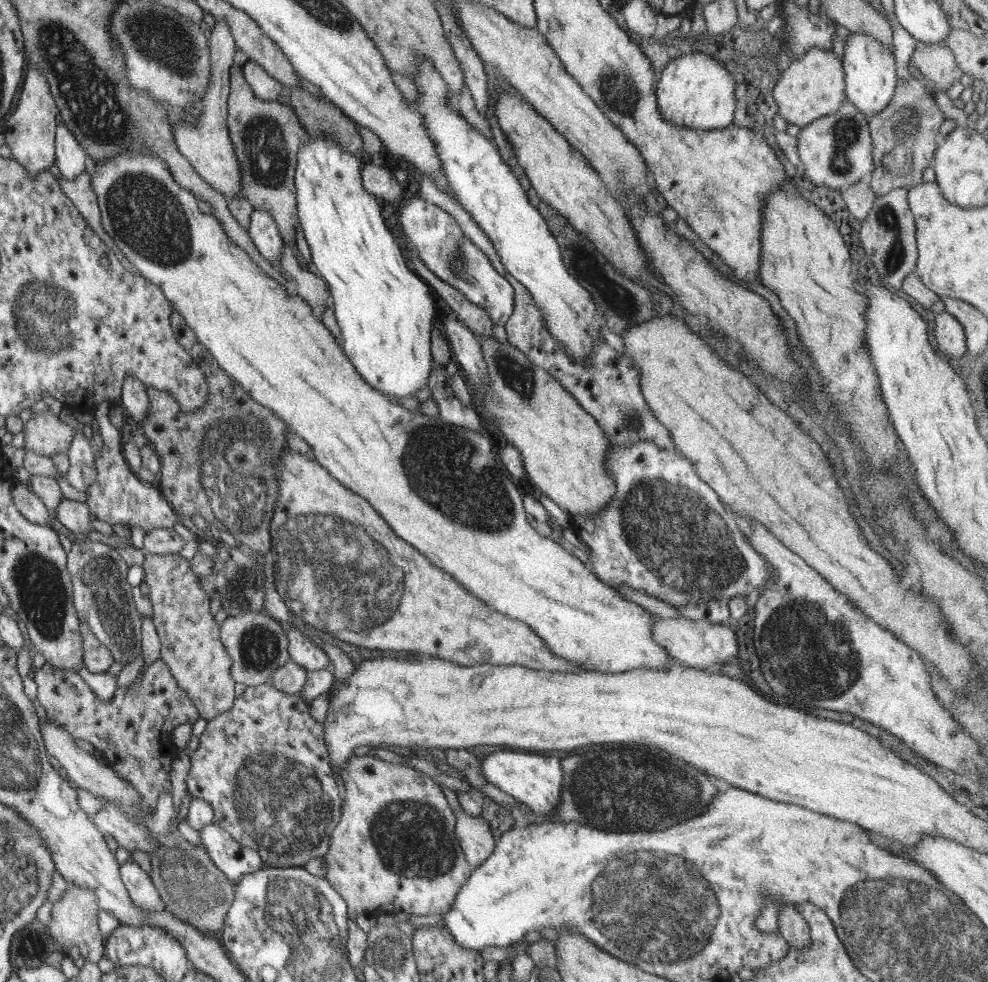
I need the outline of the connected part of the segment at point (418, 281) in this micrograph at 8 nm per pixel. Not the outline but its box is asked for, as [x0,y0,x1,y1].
[294,136,434,398]

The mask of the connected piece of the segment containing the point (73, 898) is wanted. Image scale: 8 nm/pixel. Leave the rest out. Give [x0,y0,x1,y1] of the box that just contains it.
[46,881,106,963]

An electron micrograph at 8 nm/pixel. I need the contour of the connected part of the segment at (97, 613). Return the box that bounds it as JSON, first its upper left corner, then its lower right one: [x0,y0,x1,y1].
[68,539,142,666]

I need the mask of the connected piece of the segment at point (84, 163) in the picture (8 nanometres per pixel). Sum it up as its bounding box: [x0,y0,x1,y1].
[55,124,88,180]

